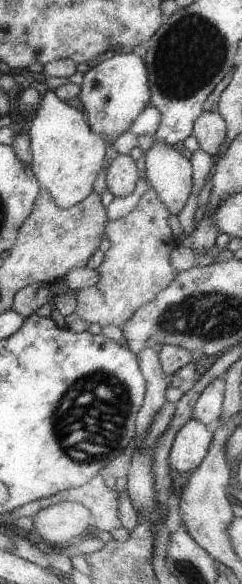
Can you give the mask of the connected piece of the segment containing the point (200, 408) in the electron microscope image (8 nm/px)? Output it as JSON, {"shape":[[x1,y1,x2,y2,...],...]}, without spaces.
{"shape":[[220,376,201,390,197,402,191,408,191,419,203,423,203,426,213,426,222,416,222,401,223,377]]}

